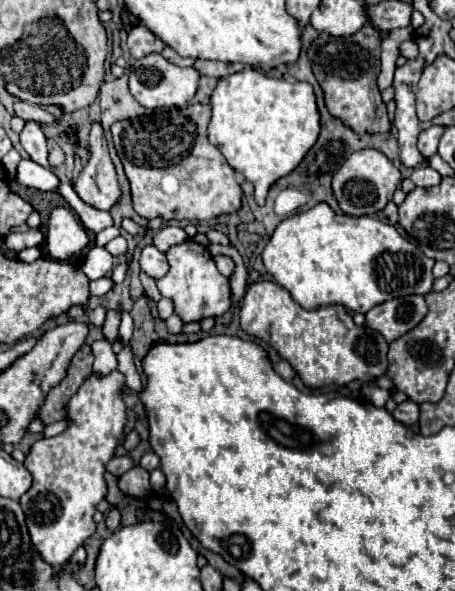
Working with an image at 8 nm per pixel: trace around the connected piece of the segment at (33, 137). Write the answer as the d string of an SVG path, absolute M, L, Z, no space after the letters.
M26 122L24 130L20 132L20 142L22 142L22 148L28 152L28 156L34 162L50 168L50 164L48 164L46 136L44 136L44 132L42 132L42 128L40 128L38 122Z

